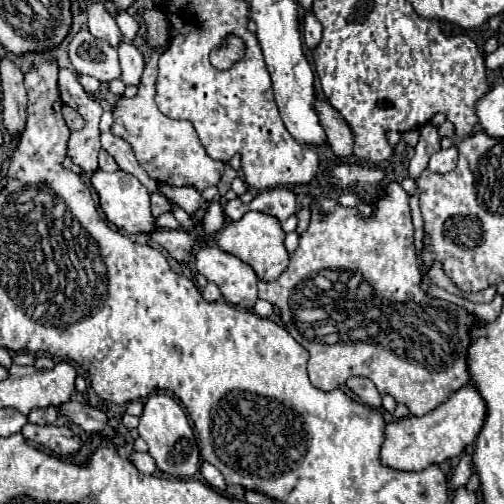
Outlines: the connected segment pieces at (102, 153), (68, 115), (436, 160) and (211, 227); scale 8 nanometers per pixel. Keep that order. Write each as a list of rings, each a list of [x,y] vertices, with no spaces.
[[[101,149],[98,154],[99,167],[106,172],[115,172],[119,170],[117,163],[105,150]]]
[[[63,106],[63,118],[71,130],[79,130],[85,126],[85,120],[81,118],[81,114],[71,106]]]
[[[451,146],[451,148],[447,148],[447,150],[439,150],[437,154],[431,156],[431,160],[429,160],[429,170],[441,172],[441,174],[443,174],[443,172],[451,172],[451,170],[455,168],[457,158],[459,158],[457,146]]]
[[[207,202],[207,204],[209,204],[209,208],[207,208],[207,214],[203,218],[203,228],[205,228],[207,234],[215,234],[223,226],[223,222],[225,222],[223,208],[217,202]]]

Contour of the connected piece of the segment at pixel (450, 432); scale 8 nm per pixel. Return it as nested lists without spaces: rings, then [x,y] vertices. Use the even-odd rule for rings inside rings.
[[[467,384],[461,390],[453,392],[445,404],[433,412],[417,418],[401,418],[397,422],[387,422],[385,440],[381,446],[383,466],[403,472],[419,472],[431,464],[441,464],[449,458],[455,458],[465,452],[465,448],[477,438],[485,420],[485,402],[479,392]]]

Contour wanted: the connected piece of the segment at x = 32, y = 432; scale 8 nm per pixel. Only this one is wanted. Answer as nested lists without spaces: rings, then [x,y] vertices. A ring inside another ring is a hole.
[[[25,424],[21,434],[35,442],[41,444],[45,448],[49,448],[51,452],[59,454],[59,456],[67,456],[73,454],[75,450],[79,450],[81,442],[79,438],[67,428],[67,426],[37,426],[37,424]]]

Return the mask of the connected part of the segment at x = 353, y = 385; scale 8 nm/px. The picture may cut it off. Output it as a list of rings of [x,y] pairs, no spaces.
[[[349,378],[347,388],[355,396],[359,396],[367,406],[371,406],[375,410],[381,408],[381,396],[379,396],[379,392],[377,392],[377,388],[371,380],[367,380],[367,378]]]

